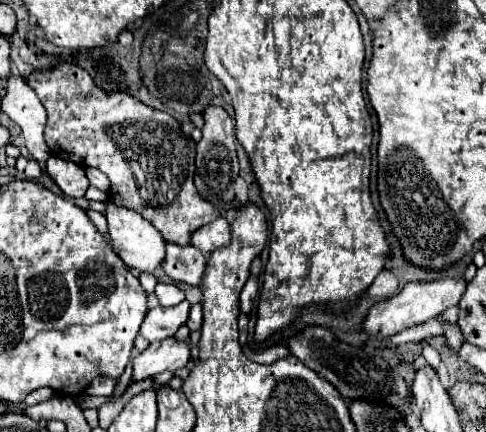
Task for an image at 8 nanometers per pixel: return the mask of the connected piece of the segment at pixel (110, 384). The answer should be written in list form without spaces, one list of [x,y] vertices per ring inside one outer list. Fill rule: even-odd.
[[[96,378],[96,380],[88,386],[86,392],[92,394],[92,396],[112,396],[114,386],[116,386],[116,380],[110,380],[110,378]]]

